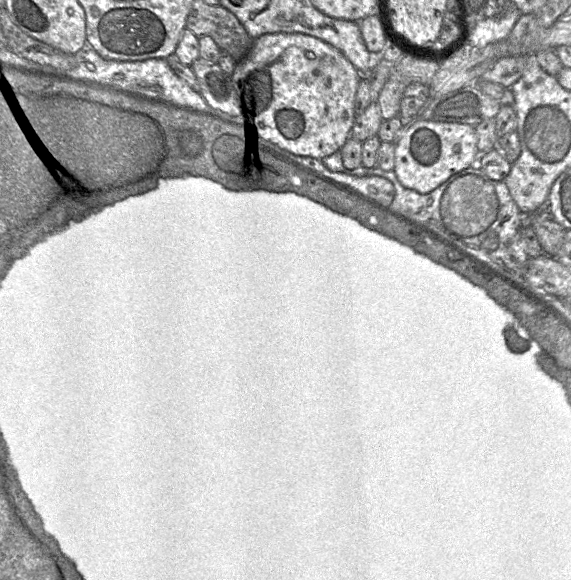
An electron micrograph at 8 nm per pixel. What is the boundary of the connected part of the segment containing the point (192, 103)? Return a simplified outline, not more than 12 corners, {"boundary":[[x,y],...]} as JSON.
{"boundary":[[89,45],[59,77],[96,83],[238,124],[166,59],[108,60]]}

